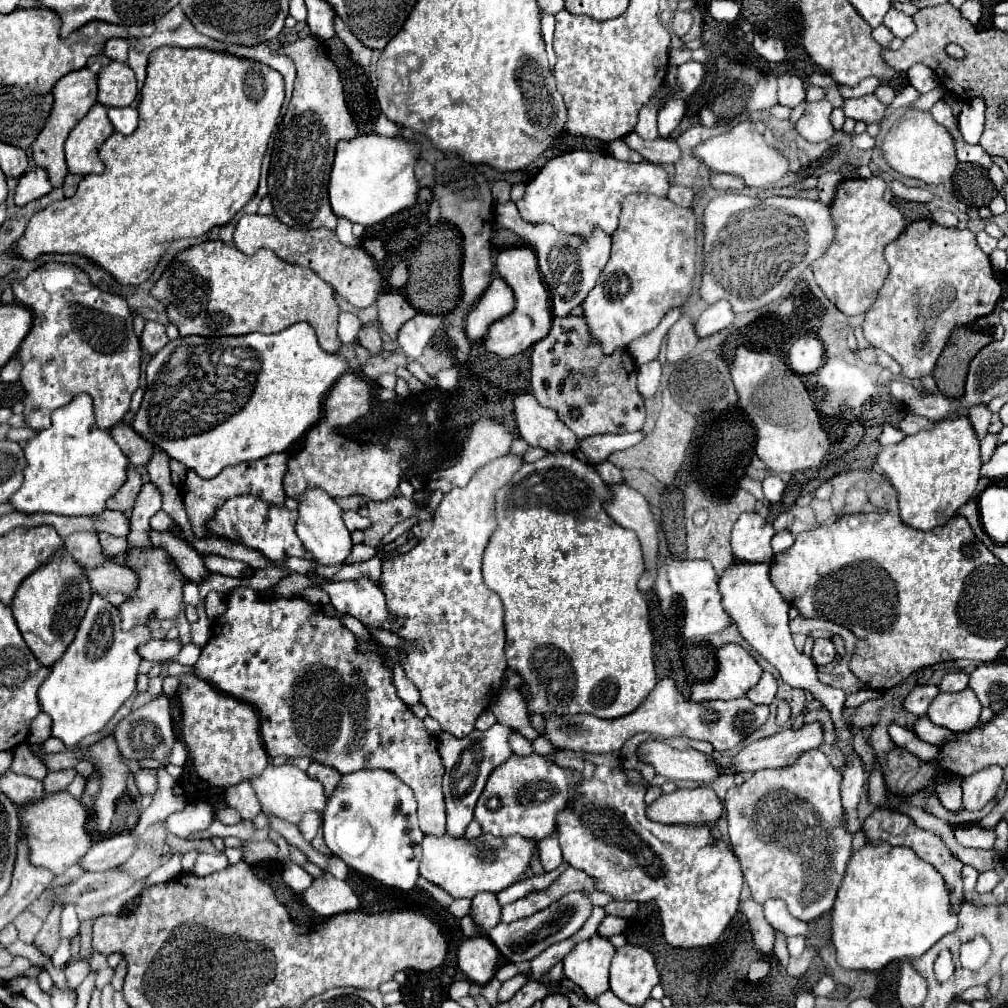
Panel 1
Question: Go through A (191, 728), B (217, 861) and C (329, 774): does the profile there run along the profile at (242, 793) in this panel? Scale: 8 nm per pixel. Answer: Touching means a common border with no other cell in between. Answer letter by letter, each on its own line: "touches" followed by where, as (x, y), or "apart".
A: touches (236, 784)
B: apart
C: apart

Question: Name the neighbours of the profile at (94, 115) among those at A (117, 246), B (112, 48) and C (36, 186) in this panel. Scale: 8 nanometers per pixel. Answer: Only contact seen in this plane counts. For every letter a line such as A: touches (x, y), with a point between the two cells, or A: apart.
A: touches (100, 159)
B: apart
C: apart

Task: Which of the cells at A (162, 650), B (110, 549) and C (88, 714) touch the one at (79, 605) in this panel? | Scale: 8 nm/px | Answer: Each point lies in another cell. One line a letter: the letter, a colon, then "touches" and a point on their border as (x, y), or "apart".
A: apart
B: apart
C: touches (75, 634)

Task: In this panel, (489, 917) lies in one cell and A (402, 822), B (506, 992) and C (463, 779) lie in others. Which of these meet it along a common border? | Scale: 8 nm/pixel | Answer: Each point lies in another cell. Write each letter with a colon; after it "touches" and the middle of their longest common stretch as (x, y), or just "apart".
A: apart
B: apart
C: apart

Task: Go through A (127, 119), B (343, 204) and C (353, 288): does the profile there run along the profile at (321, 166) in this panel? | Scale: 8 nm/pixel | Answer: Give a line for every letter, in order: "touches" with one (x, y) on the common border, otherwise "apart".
A: apart
B: touches (330, 173)
C: touches (302, 228)

